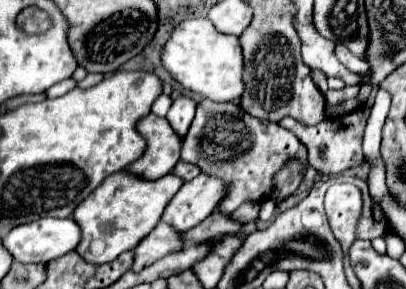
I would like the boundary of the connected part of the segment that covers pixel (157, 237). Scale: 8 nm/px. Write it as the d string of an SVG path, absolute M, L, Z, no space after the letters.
M159 223L135 249L135 263L133 271L139 273L141 269L149 267L151 263L163 259L165 255L171 255L175 251L181 251L185 247L183 233L175 231L175 227L167 223Z

